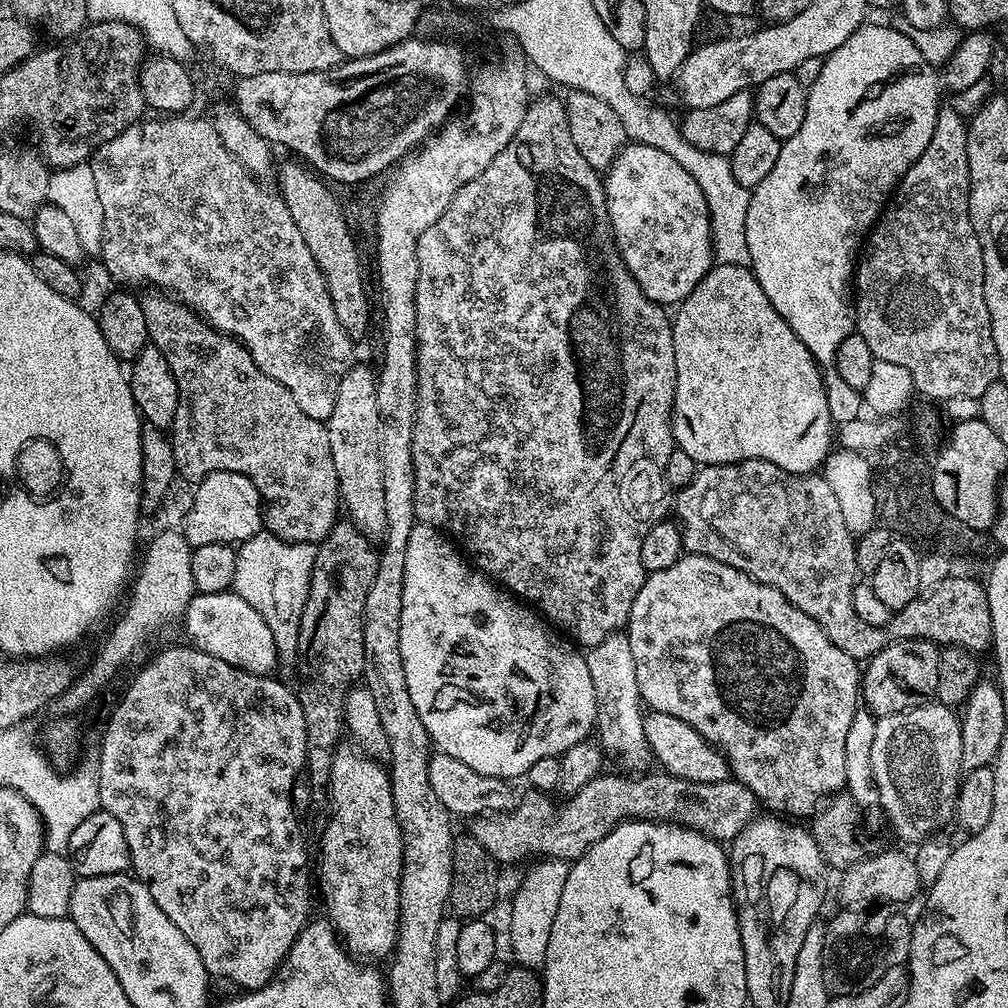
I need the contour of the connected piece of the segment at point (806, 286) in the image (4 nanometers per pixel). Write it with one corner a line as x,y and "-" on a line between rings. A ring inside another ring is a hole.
871,22
861,24
858,30
854,30
854,34
850,34
850,38
846,38
846,42
842,42
842,46
838,46
838,50
824,57
824,65
822,71
818,73
818,79
806,89
808,93
806,118
802,118
802,127
799,128
798,134
781,143
778,162
774,162
770,174
766,174
766,178
762,178
762,182
758,182
758,186
751,189
750,206
746,210
746,246
750,250
750,267
758,278
758,286
766,290
766,298
770,298
770,306
774,306
778,314
782,314
790,330
798,334
802,346
810,350
810,354
823,369
826,404
830,406
832,423
836,426
861,419
866,408
862,393
854,390
854,386
846,386
846,382
842,382
838,370
833,366
838,346
842,346
842,338
849,336
856,326
854,273
858,257
866,237
872,231
872,225
880,219
880,213
884,211
892,193
896,191
896,185
906,174
906,170
910,170
910,166
914,166
914,162
922,158
922,150
926,150
931,136
934,135
934,118
938,118
938,110
942,106
938,73
940,73
938,68
922,56
918,46
909,36
897,30
895,26
888,25
887,28
884,24
871,24

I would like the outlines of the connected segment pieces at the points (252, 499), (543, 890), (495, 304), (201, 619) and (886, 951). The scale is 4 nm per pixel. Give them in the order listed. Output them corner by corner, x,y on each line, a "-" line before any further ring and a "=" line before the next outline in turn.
212,472
195,485
192,505
184,516
182,531
193,548
210,546
210,542
222,542
233,546
248,540
262,528
262,501
254,482
246,474
=
543,859
524,878
515,896
511,897
511,932
512,945
519,967
533,970
543,967
546,951
553,930
554,918
558,914
558,904
561,902
562,889
566,886
571,865
567,860
=
540,96
531,101
526,110
526,118
522,118
522,126
514,134
510,143
501,150
498,158
474,178
474,182
466,182
462,190
454,194
450,206
418,238
418,290
416,291
416,425
414,426
414,438
412,439
412,461
414,462
414,510
419,523
429,524
437,530
454,538
455,543
466,553
467,559
485,576
491,578
495,583
503,586
513,596
529,605
535,606
557,629
563,630
577,645
584,644
585,649
598,646
607,636
621,631
627,625
630,618
630,606
634,606
634,598
638,590
642,590
644,577
646,575
642,566
642,538
650,534
652,525
665,519
670,512
670,500
664,495
669,494
670,488
665,483
664,471
667,459
674,447
672,438
672,403
674,402
674,390
676,389
676,367
674,366
674,334
672,333
672,322
665,305
655,304
648,300
646,294
642,294
642,286
630,274
626,262
622,262
622,254
616,245
616,239
612,233
612,223
608,217
608,199
604,193
604,181
601,173
582,158
581,151
574,146
570,136
570,126
567,125
567,110
565,101
559,96
=
235,590
218,594
197,594
184,611
182,625
188,631
191,647
202,650
214,658
222,658
235,668
253,672
259,676
275,673
278,657
274,646
274,634
266,626
266,618
242,599
=
892,906
871,910
840,910
824,930
824,973
832,996
858,994
891,968
899,968
910,954
913,921

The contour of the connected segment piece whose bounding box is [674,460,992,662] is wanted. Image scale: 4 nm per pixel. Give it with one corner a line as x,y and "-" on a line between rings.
765,460
706,464
697,467
692,481
679,489
675,496
674,516
676,512
680,535
684,537
684,547
689,553
726,562
726,566
734,566
750,578
766,586
774,586
774,590
782,590
791,604
798,606
802,614
810,614
810,618
814,618
814,622
826,630
826,636
830,642
834,642
834,646
838,646
838,650
846,650
846,654
858,662
871,660
885,646
897,640
930,640
937,646
955,646
977,654
987,653
991,649
992,623
988,590
981,581
979,584
968,576
950,575
933,592
915,596
907,609
897,611
891,624
884,628
866,626
866,622
858,618
852,605
847,572
850,562
856,559
856,540
853,532
847,528
830,482
824,480
823,475
794,474

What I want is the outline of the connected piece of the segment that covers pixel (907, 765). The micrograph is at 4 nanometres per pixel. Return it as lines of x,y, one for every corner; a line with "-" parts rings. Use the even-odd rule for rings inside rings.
939,702
919,704
916,708
902,710
877,719
874,746
870,750
870,766
874,766
874,782
880,795
879,805
884,810
887,823
904,840
919,842
935,837
954,820
956,795
962,779
962,730
960,716

